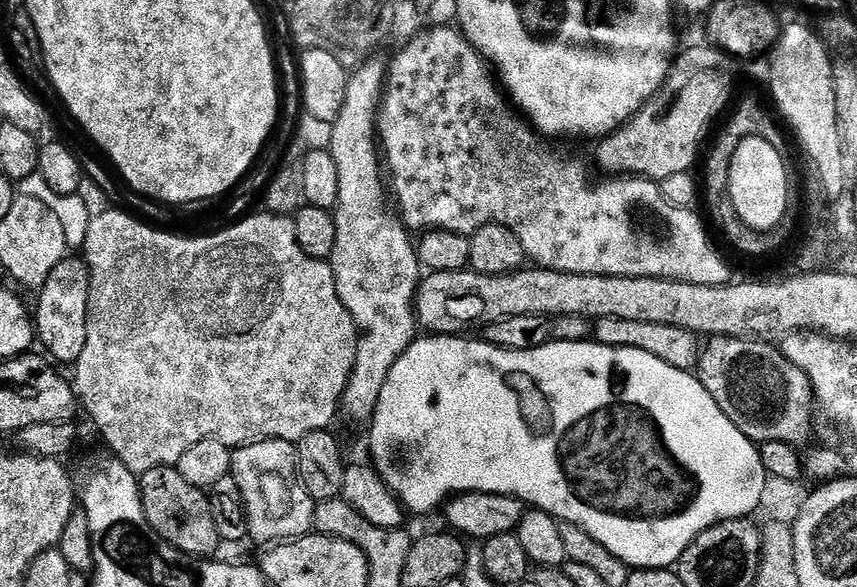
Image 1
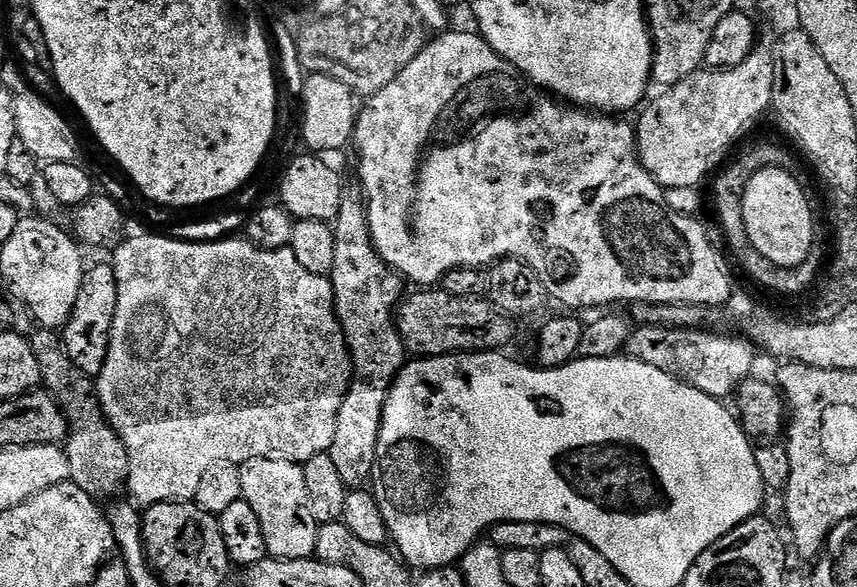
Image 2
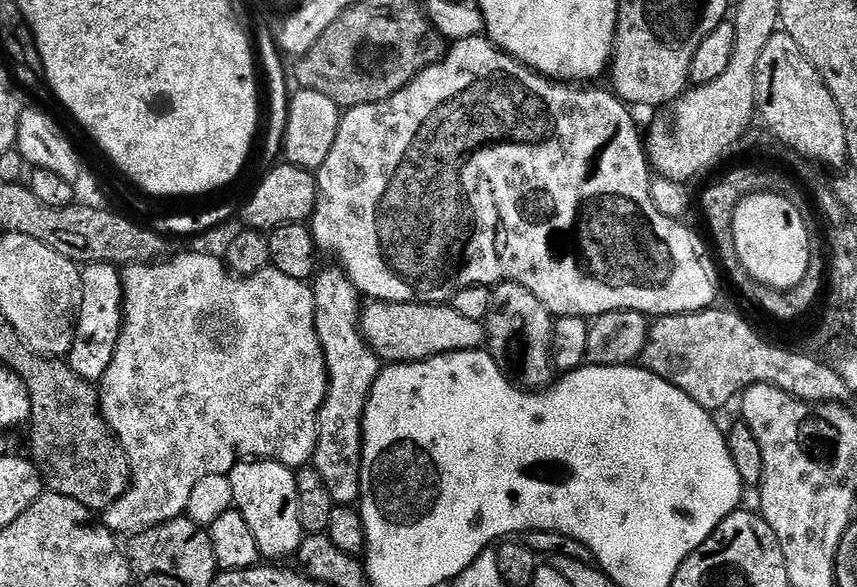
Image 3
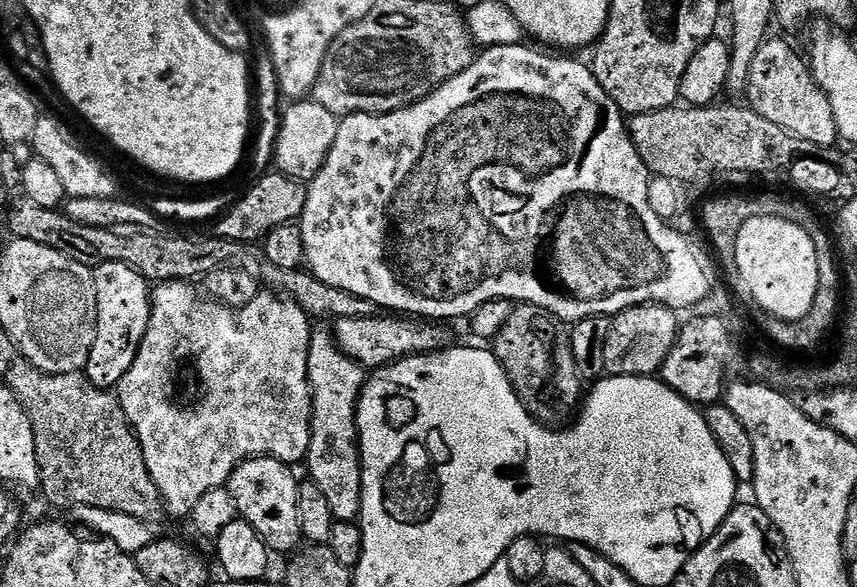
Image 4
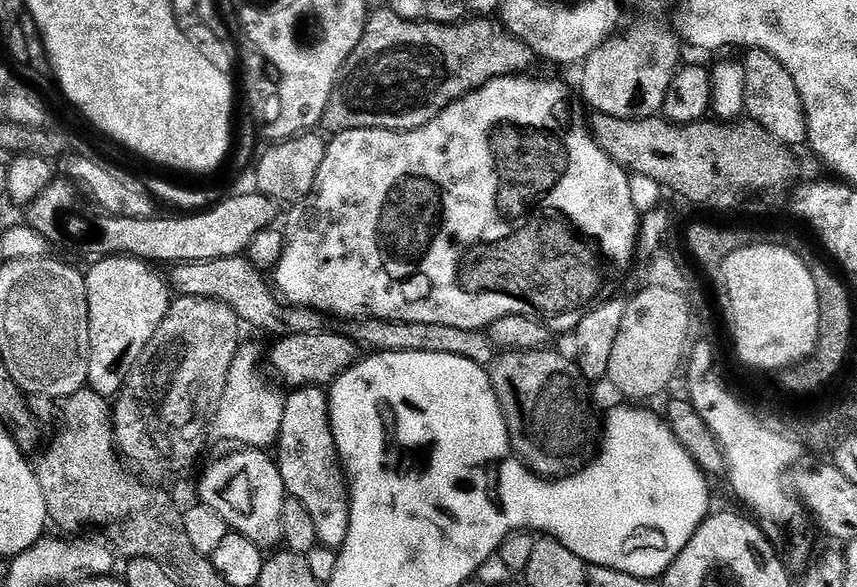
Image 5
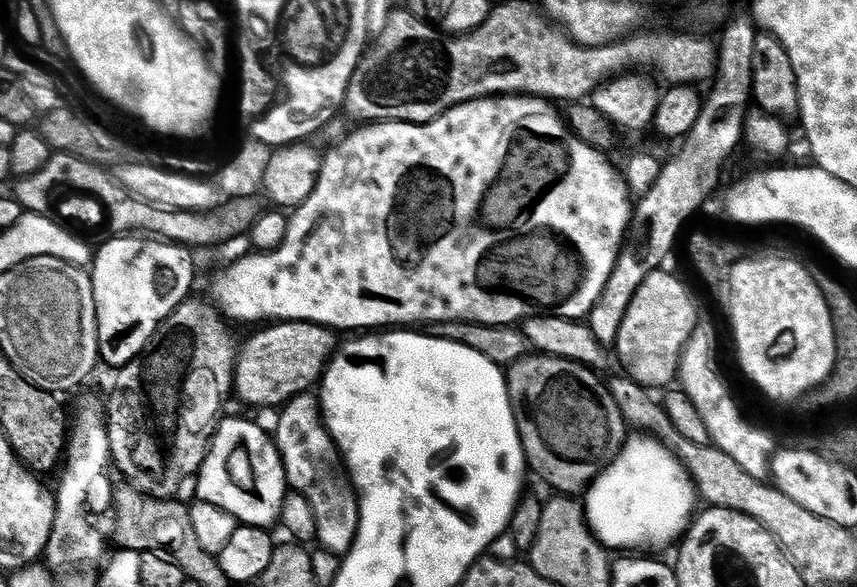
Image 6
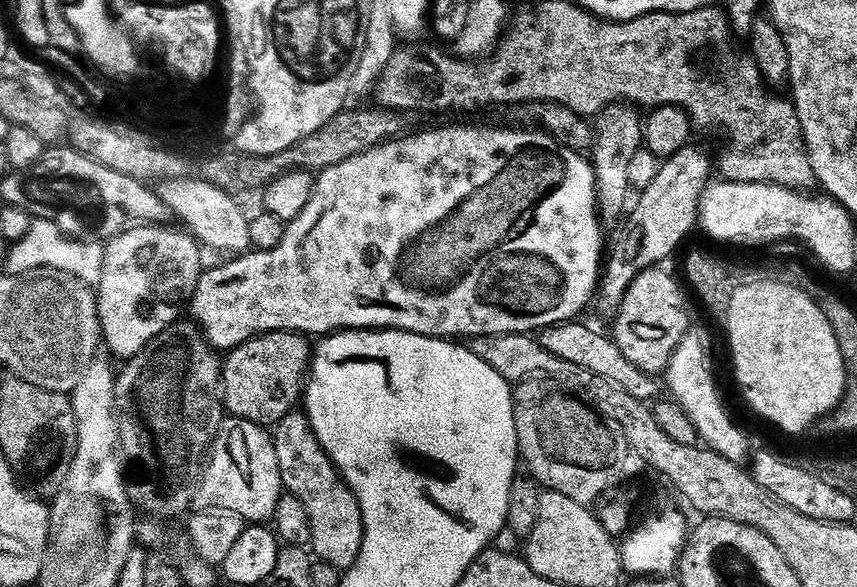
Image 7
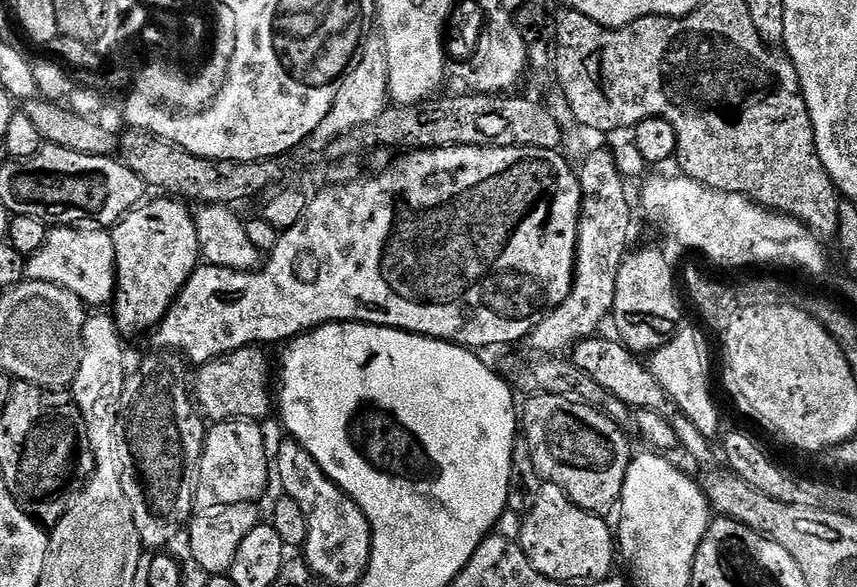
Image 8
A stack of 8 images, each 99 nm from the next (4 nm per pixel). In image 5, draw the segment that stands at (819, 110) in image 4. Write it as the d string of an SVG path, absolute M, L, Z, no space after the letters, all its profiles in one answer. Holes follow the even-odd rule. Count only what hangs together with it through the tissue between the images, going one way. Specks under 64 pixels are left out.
M752 48L742 63L746 72L745 113L757 124L761 124L775 140L781 144L797 146L808 139L808 120L804 117L802 98L798 94L798 86L794 86L794 78L770 53L761 48Z

